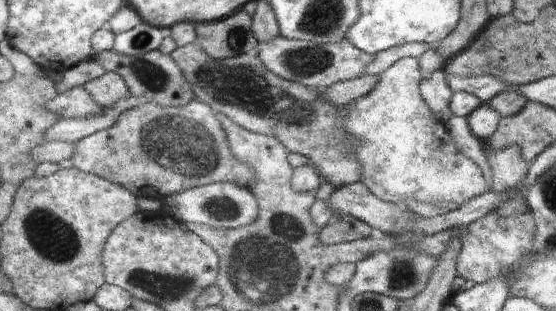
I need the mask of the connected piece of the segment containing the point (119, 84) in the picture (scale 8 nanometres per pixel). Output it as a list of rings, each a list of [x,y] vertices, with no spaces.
[[[107,72],[102,77],[92,79],[82,85],[84,91],[88,91],[97,104],[102,108],[114,107],[114,103],[122,101],[122,97],[128,97],[130,91],[126,81],[115,72]]]

